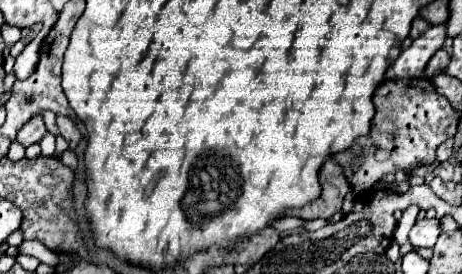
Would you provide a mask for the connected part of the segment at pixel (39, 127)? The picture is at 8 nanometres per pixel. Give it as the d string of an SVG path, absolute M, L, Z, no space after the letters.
M35 117L31 119L31 123L27 123L21 131L19 131L19 137L17 141L23 145L23 147L29 147L33 143L41 143L41 139L47 135L47 129L45 129L45 123L41 117Z

